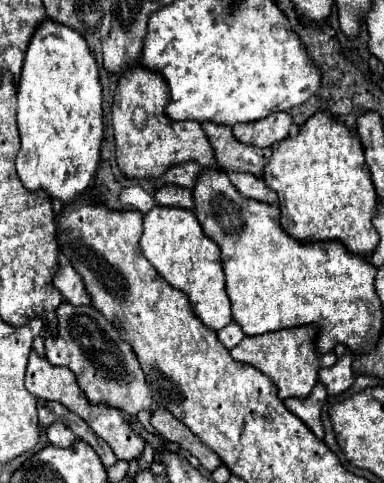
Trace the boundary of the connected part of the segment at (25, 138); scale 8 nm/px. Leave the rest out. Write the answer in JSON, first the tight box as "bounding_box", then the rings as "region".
{"bounding_box":[16,18,102,204],"region":[[[44,18],[28,42],[18,82],[18,130],[22,146],[16,158],[16,170],[22,184],[28,190],[46,190],[48,196],[64,204],[72,202],[94,180],[100,160],[102,128],[102,84],[94,54],[78,32]]]}

